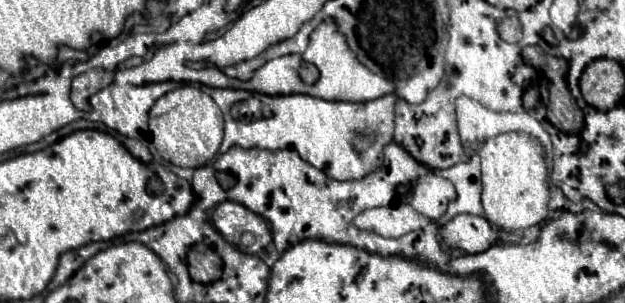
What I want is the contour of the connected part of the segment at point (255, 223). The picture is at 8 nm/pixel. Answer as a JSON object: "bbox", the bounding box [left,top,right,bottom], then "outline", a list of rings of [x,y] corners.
{"bbox":[212,202,272,254],"outline":[[[236,202],[218,204],[212,212],[212,222],[214,222],[214,228],[226,238],[226,242],[238,248],[242,248],[240,244],[242,234],[250,232],[254,236],[254,244],[242,248],[246,254],[258,254],[264,246],[272,242],[266,220],[242,204],[236,204]]]}

